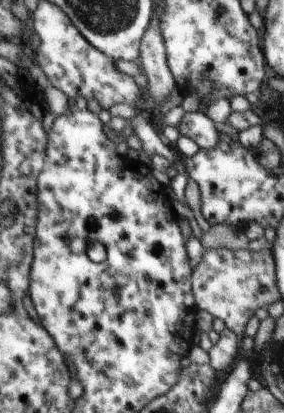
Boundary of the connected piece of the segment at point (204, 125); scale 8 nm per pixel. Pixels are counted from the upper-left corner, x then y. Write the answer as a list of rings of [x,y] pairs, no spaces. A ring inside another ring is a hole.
[[[203,110],[185,112],[176,126],[179,133],[193,139],[206,150],[218,145],[219,132]]]

